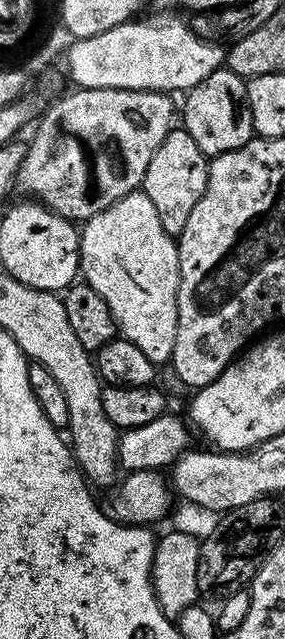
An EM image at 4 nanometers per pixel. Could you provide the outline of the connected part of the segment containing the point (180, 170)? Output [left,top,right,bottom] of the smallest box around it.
[141,128,208,238]

